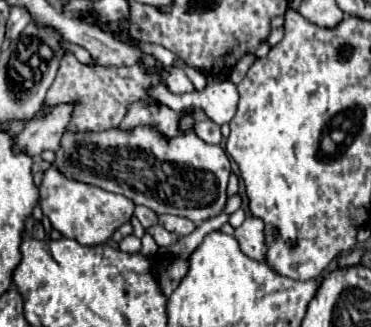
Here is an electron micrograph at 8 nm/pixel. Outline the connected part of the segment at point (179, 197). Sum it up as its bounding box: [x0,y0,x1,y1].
[53,111,231,223]

